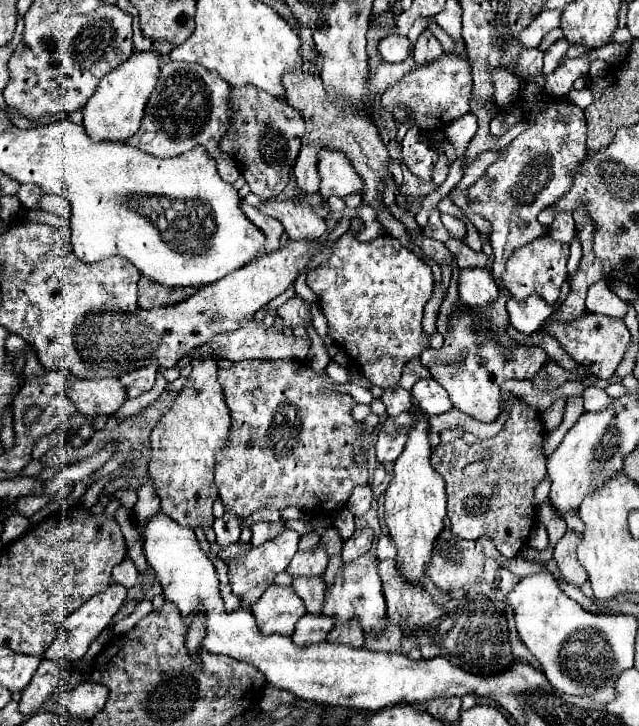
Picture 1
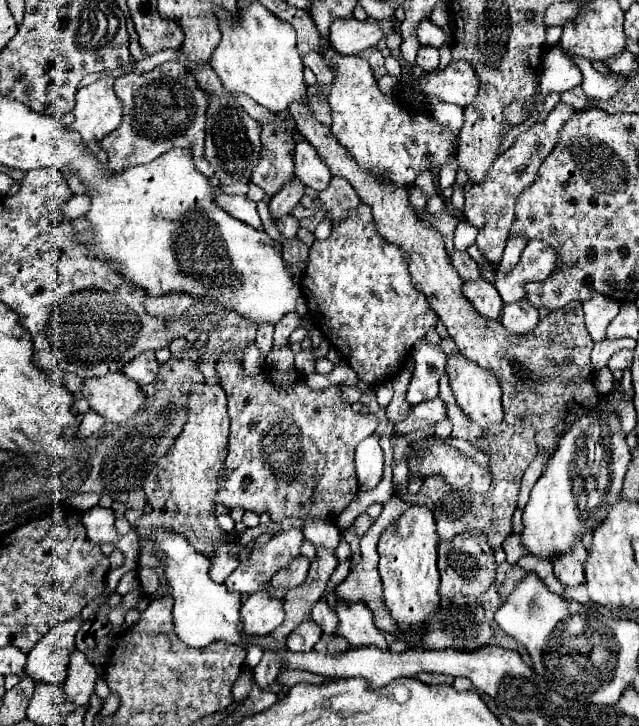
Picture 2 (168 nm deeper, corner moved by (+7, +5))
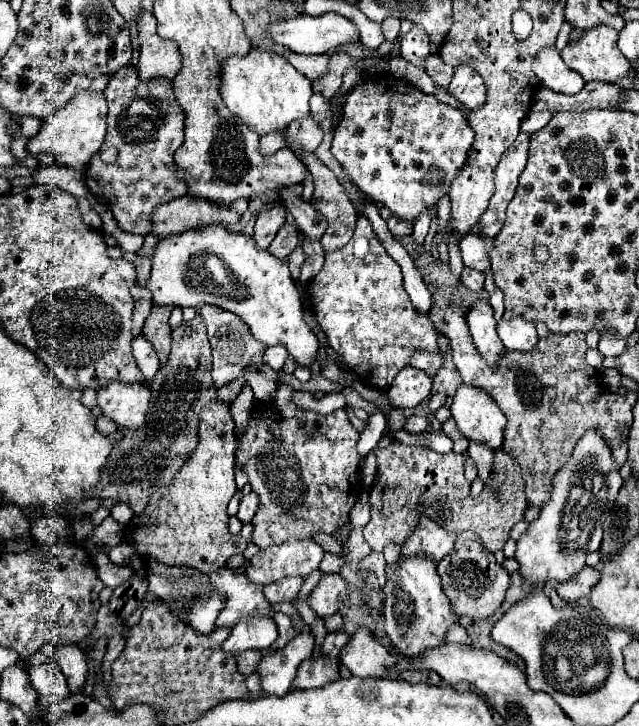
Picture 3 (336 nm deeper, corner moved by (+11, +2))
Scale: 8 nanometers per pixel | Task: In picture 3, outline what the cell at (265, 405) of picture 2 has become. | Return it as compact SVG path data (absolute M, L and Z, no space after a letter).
M256 403L250 411L250 427L238 435L236 461L248 475L252 491L260 497L260 507L252 519L252 543L260 549L272 543L286 543L290 539L312 539L314 533L334 535L340 541L348 541L342 529L350 523L348 515L358 497L358 469L360 455L356 451L358 431L352 427L344 409L336 409L330 415L298 409L294 419L276 419L274 425L260 425Z

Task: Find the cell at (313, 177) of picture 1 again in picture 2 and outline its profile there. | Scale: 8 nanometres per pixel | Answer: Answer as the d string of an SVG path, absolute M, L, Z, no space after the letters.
M296 176L290 180L290 184L284 184L284 188L276 196L272 196L272 200L268 204L272 218L290 214L294 210L294 206L300 202L300 198L304 196L304 188L306 186Z

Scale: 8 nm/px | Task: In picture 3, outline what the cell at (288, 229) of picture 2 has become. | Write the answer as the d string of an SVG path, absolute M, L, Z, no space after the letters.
M284 225L278 235L274 237L274 241L270 243L268 251L272 251L272 255L276 255L278 259L288 259L288 255L294 251L294 247L298 245L298 231L292 225Z

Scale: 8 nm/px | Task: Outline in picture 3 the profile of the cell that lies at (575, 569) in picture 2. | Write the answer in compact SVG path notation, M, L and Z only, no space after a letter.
M584 567L572 581L560 583L556 587L556 591L564 601L572 603L572 601L578 601L582 597L588 597L598 579L600 579L600 573L594 567Z

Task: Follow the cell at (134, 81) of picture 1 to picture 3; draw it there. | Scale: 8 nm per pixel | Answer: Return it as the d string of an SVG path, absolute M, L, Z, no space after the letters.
M82 91L64 109L54 113L44 123L44 127L38 131L38 135L28 139L26 151L34 157L40 153L50 153L58 165L66 165L66 167L72 167L72 169L84 173L92 155L100 149L100 145L104 141L106 113L108 113L108 107L106 107L106 99L102 93Z

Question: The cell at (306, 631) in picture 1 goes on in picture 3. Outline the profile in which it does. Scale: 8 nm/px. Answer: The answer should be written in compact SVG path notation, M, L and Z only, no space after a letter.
M310 631L298 633L284 649L264 655L258 673L262 675L262 689L268 695L282 697L290 691L290 683L296 677L298 665L312 655L314 635Z

